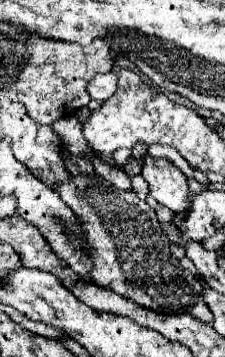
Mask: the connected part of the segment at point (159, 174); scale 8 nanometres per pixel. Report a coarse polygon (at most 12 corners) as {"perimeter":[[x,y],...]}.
{"perimeter":[[145,156],[151,196],[175,214],[189,208],[187,178],[171,162]]}

